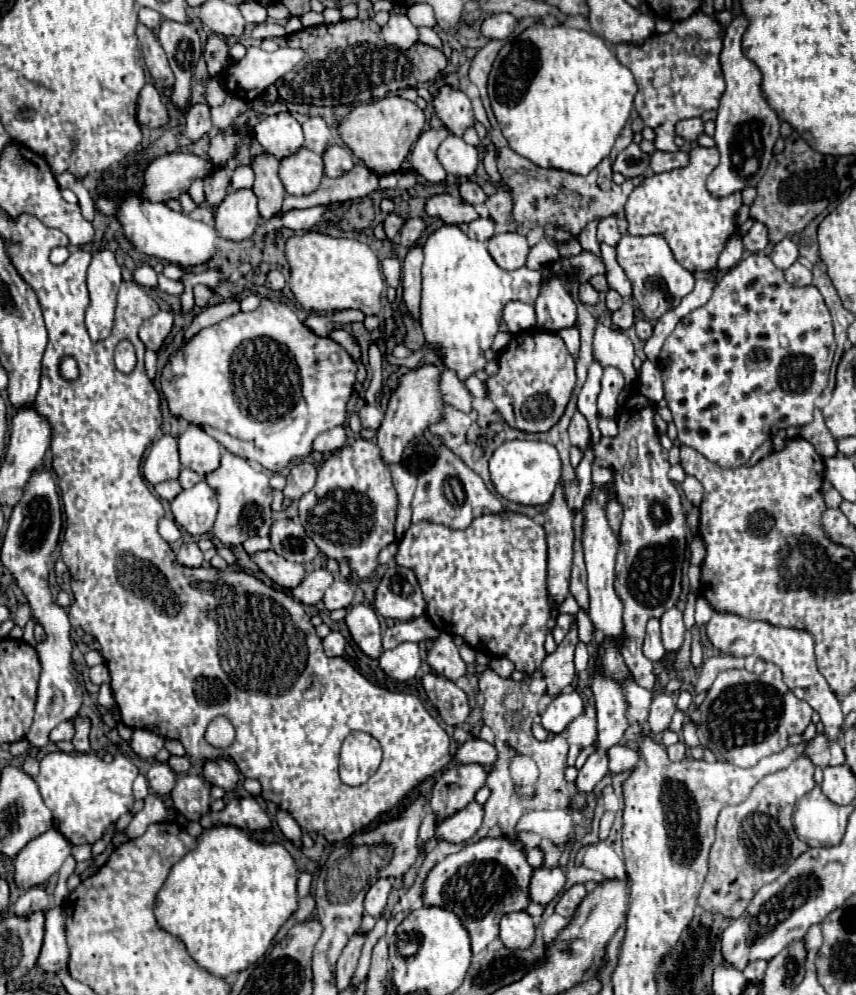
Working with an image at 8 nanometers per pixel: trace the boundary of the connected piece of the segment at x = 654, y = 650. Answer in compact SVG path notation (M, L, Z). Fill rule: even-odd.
M659 620L647 622L647 636L643 642L643 654L653 662L657 662L665 656L665 648L661 644L661 634L659 634Z

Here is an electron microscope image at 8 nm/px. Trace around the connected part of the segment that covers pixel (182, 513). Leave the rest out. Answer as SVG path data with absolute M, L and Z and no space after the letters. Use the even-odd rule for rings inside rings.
M199 482L177 494L171 502L171 512L179 526L183 526L189 534L199 536L211 532L217 516L217 500L213 490L205 482Z

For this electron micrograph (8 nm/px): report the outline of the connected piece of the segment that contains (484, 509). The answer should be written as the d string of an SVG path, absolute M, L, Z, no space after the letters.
M435 444L435 464L419 476L419 486L413 498L413 522L429 520L435 524L447 524L449 528L467 528L473 518L481 514L501 512L503 506L495 494L491 494L481 476L459 460L445 444Z

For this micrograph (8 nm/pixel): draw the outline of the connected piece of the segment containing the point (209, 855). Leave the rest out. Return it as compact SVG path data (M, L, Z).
M215 826L215 828L209 828L209 830L203 830L203 834L199 836L199 842L197 842L197 848L191 850L189 854L185 854L169 872L169 878L167 882L163 884L163 888L159 890L157 894L157 900L155 900L155 918L157 918L157 924L161 930L177 936L185 946L187 946L187 952L191 954L191 958L203 968L207 970L209 974L213 974L215 978L227 978L229 974L235 974L235 972L241 972L245 970L249 964L257 962L265 952L267 948L271 946L275 934L279 932L279 928L285 924L285 920L297 910L297 868L295 868L295 862L291 858L291 854L281 846L281 844L261 844L257 842L251 834L235 828L235 826Z

